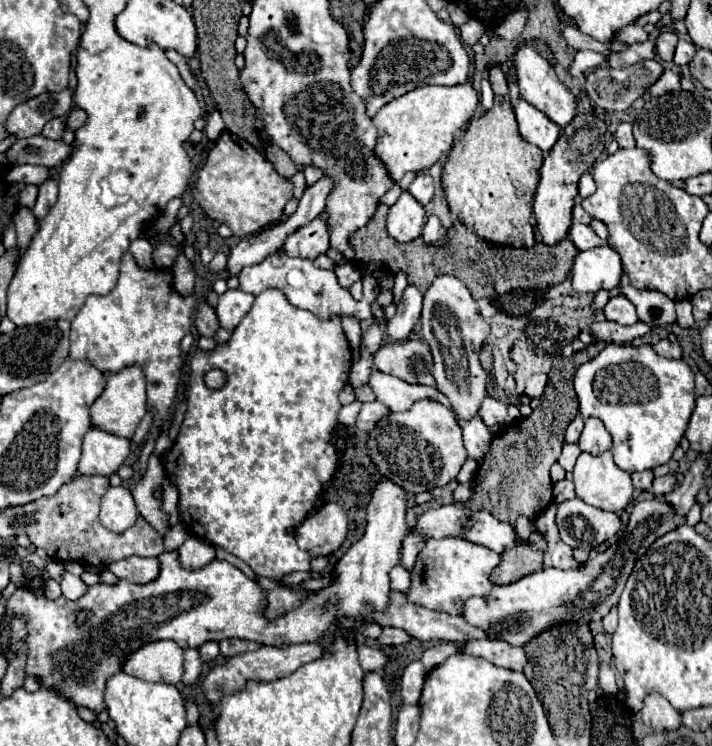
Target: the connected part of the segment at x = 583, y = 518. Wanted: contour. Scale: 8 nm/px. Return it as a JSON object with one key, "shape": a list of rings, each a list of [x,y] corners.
{"shape":[[[580,499],[560,503],[556,523],[560,529],[560,539],[566,545],[586,551],[614,539],[622,527],[620,515],[596,509]]]}

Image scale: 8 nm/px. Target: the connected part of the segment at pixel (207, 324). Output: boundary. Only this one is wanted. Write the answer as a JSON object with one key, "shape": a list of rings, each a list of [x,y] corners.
{"shape":[[[202,303],[198,307],[198,313],[196,313],[196,329],[198,329],[198,333],[202,337],[214,337],[218,327],[220,327],[220,321],[216,317],[216,311],[208,303]]]}

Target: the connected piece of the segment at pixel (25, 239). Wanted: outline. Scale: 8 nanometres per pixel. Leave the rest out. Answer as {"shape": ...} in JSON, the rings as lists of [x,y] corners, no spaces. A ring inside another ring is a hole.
{"shape":[[[20,207],[18,213],[14,215],[14,225],[16,225],[16,233],[18,233],[18,249],[24,251],[24,247],[30,243],[30,239],[38,231],[38,223],[26,207]]]}

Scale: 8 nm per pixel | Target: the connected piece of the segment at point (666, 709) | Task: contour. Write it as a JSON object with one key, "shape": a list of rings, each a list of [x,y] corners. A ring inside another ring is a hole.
{"shape":[[[652,691],[646,695],[642,705],[642,721],[650,729],[676,729],[682,725],[680,713],[660,693]]]}

